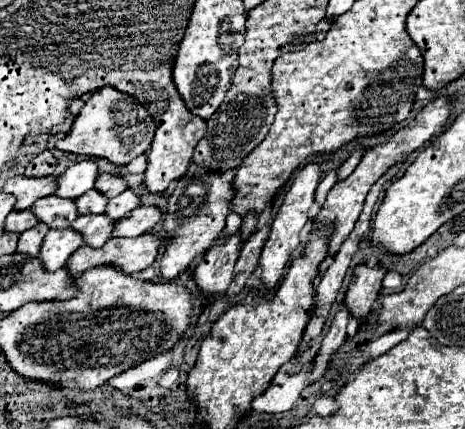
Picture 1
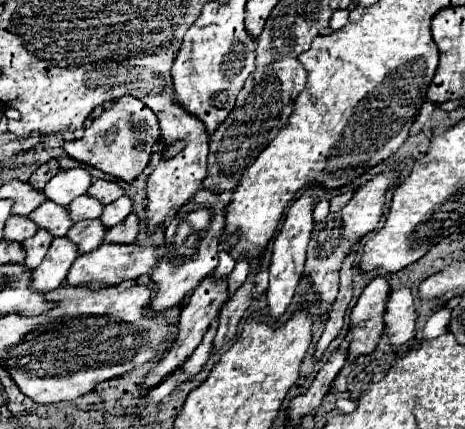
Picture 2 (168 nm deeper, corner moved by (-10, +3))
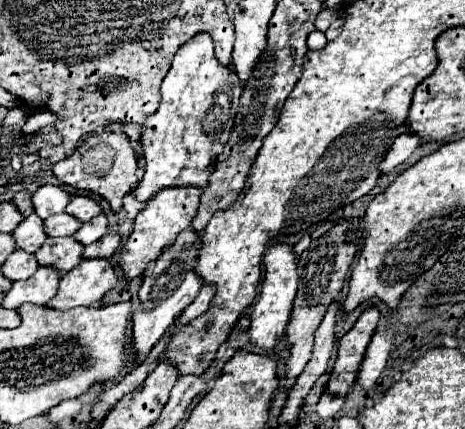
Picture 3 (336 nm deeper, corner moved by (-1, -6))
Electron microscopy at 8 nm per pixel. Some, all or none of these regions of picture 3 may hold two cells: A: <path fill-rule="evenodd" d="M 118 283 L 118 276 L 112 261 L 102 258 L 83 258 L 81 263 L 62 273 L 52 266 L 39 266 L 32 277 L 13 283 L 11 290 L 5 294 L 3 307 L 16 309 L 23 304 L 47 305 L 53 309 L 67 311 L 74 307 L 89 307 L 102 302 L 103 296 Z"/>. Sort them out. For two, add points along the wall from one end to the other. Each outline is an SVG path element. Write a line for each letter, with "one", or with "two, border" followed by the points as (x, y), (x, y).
A: two, border (63, 273), (59, 277), (59, 284), (55, 294), (47, 304)

